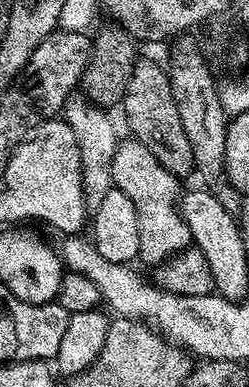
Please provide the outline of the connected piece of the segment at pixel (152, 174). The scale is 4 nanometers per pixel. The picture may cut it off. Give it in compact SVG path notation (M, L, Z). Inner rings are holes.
M134 139L120 140L113 155L113 186L125 191L133 202L139 232L138 260L148 261L151 267L162 265L192 244L191 232L181 212L179 181L180 178L169 172L145 143Z

